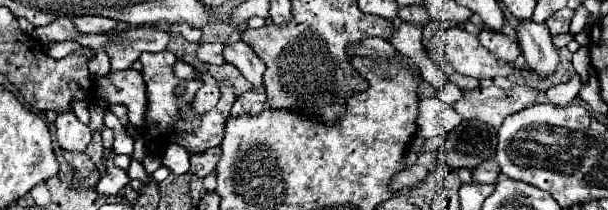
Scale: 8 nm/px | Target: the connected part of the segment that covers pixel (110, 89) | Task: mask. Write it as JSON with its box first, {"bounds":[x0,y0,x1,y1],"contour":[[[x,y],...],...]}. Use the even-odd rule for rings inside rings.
{"bounds":[95,71,147,127],"contour":[[[115,71],[107,77],[95,79],[95,91],[105,103],[123,103],[129,109],[129,121],[143,127],[147,121],[147,89],[139,71]]]}

